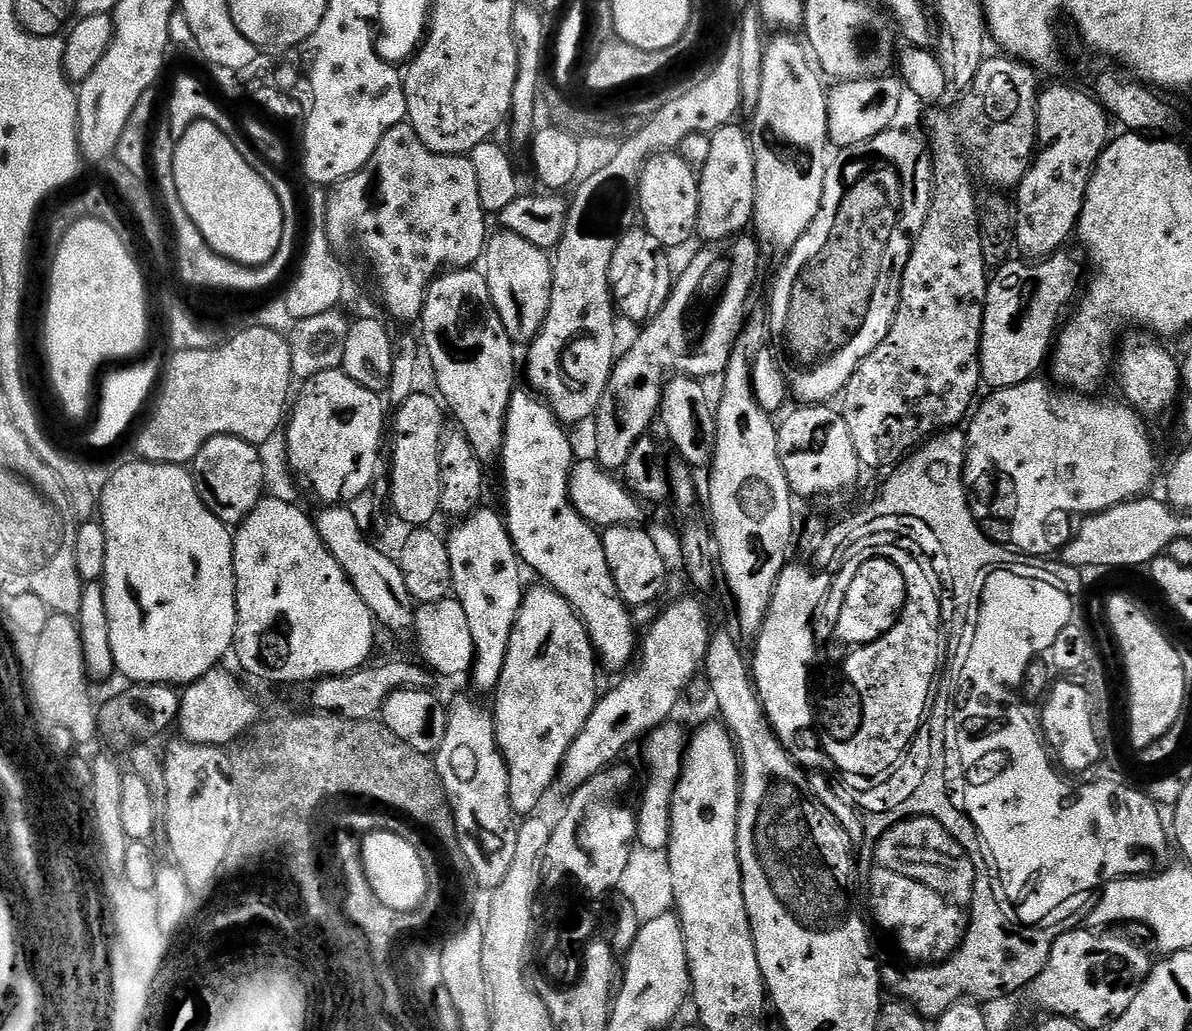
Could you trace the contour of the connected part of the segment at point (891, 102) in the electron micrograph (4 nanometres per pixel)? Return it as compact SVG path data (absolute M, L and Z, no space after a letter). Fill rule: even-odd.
M899 78L879 80L842 80L831 85L828 94L828 139L837 149L870 142L897 123L900 103L906 97L904 81Z

